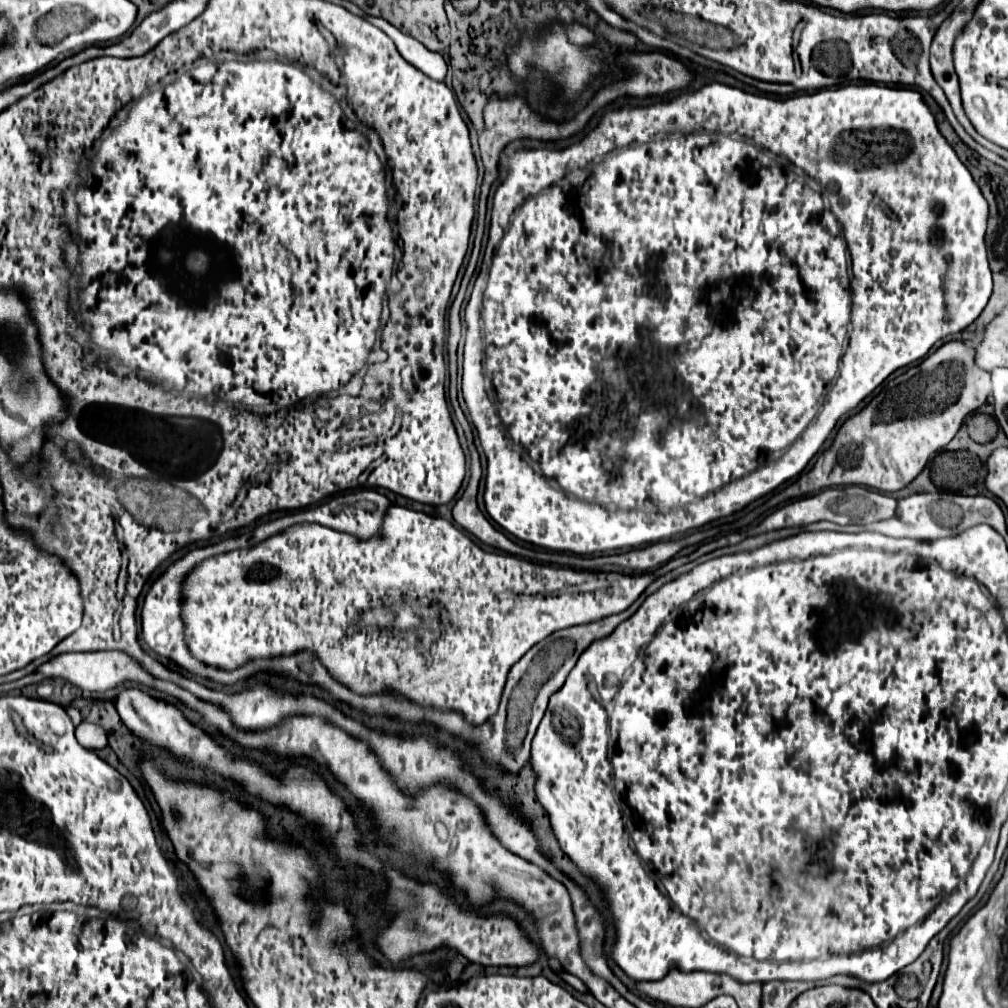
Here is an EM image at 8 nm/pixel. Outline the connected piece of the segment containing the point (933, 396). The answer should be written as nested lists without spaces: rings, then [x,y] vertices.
[[[947,342],[939,350],[935,350],[931,356],[927,356],[921,364],[911,366],[907,372],[891,380],[881,394],[877,394],[859,414],[849,418],[837,432],[831,448],[823,452],[813,470],[805,476],[799,476],[797,482],[791,484],[791,488],[783,494],[783,500],[799,498],[805,494],[813,494],[815,490],[827,488],[827,486],[869,486],[881,492],[895,492],[905,488],[929,462],[931,454],[939,448],[943,448],[959,430],[965,416],[977,410],[987,396],[991,394],[991,382],[989,372],[979,370],[973,364],[975,350],[967,348],[963,342]]]

